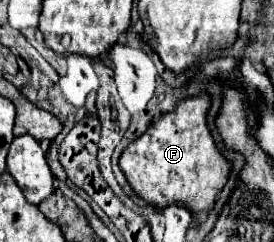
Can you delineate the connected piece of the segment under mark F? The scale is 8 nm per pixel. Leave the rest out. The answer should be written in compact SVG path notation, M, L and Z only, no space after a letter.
M198 93L190 99L178 101L176 109L164 113L152 123L146 133L134 139L120 157L120 169L128 183L144 201L162 209L164 205L184 205L198 221L204 221L208 211L214 207L222 187L226 185L232 163L224 159L212 139L206 123L210 109L210 95Z

